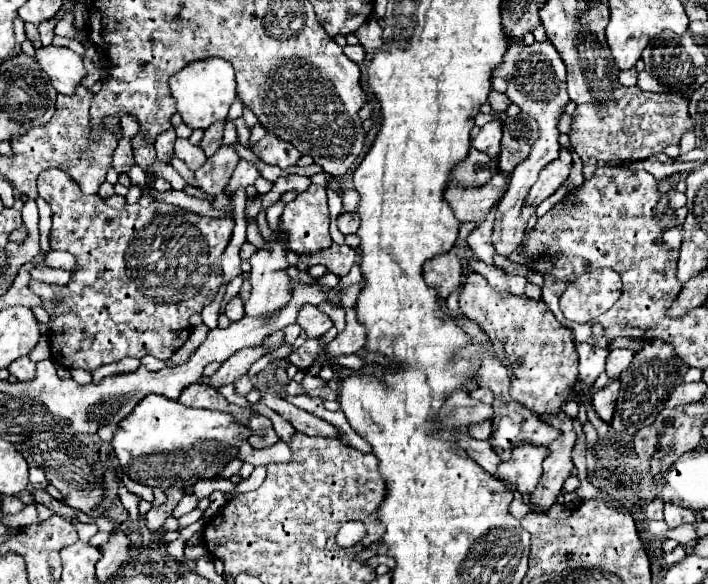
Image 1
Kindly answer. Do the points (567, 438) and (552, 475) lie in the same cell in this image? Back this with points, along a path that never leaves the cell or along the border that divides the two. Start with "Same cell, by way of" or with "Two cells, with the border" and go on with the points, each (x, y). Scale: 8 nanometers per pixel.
Same cell, by way of (561, 457)

